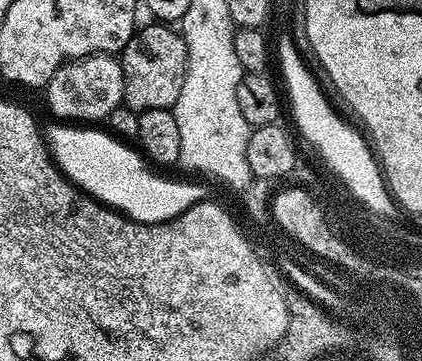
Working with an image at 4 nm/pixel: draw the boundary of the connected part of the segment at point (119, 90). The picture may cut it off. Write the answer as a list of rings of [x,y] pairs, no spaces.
[[[92,55],[60,67],[44,89],[51,111],[62,121],[98,123],[123,104],[124,74],[119,60],[111,55]]]

